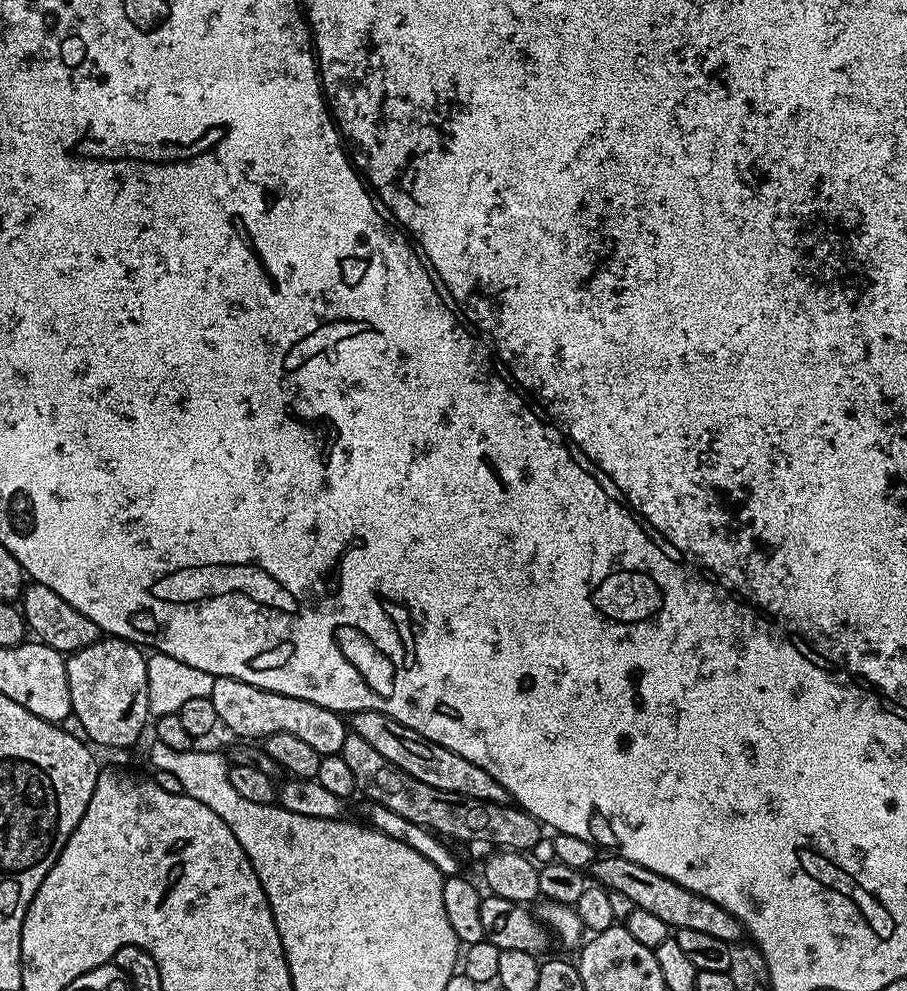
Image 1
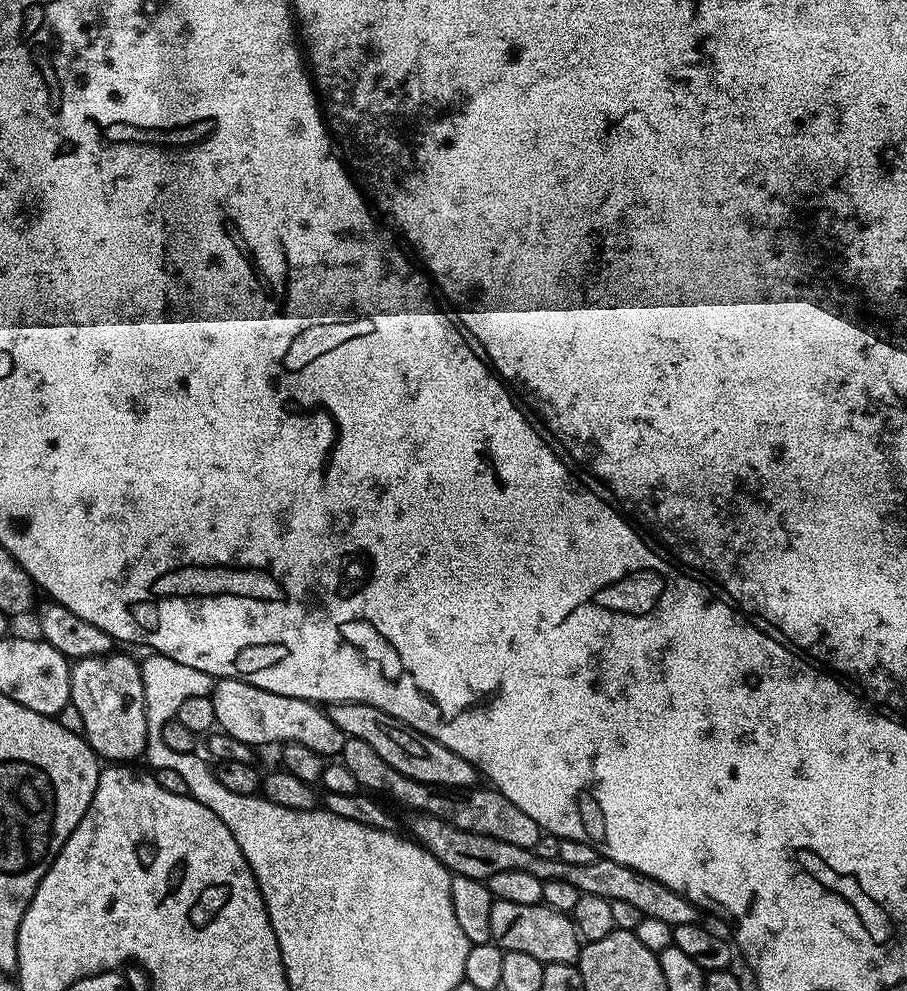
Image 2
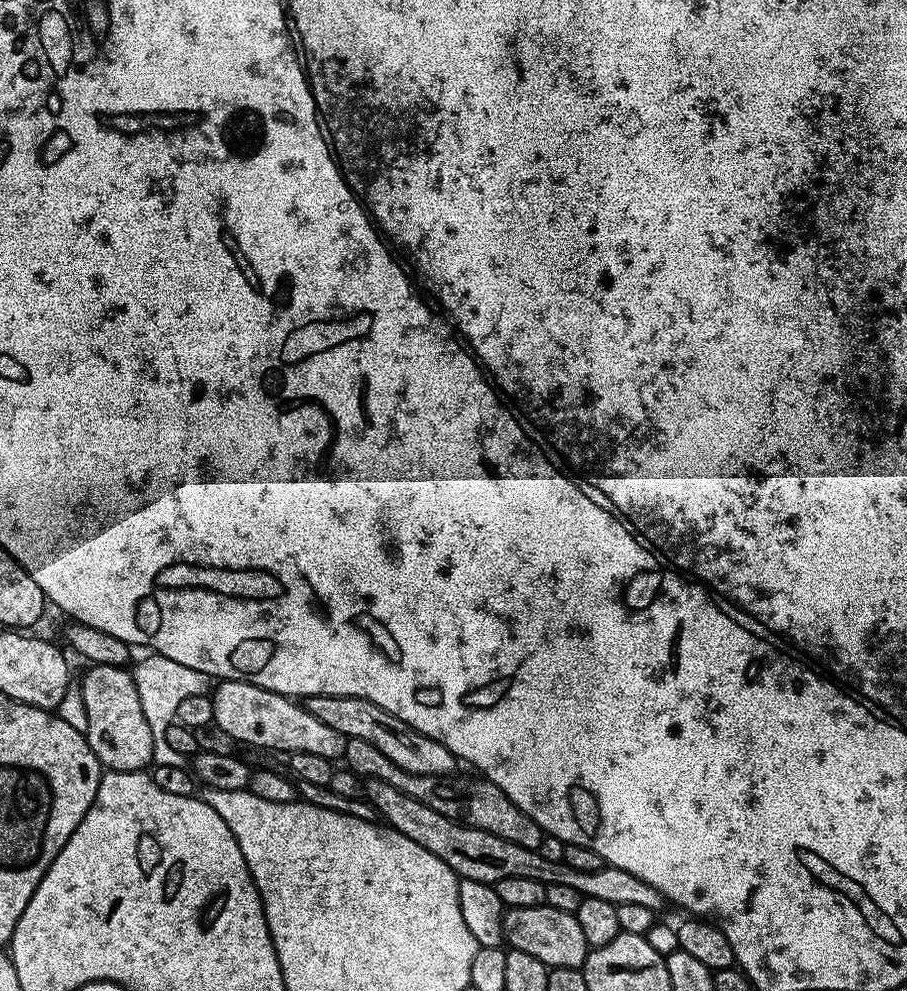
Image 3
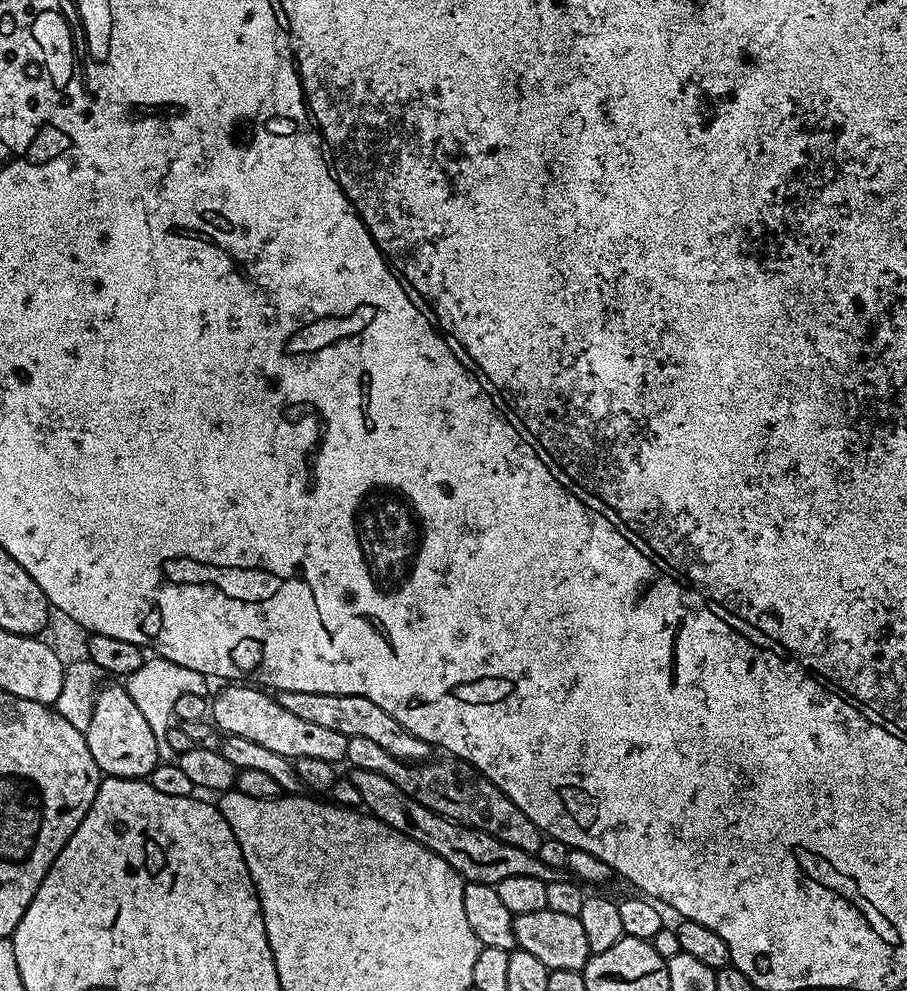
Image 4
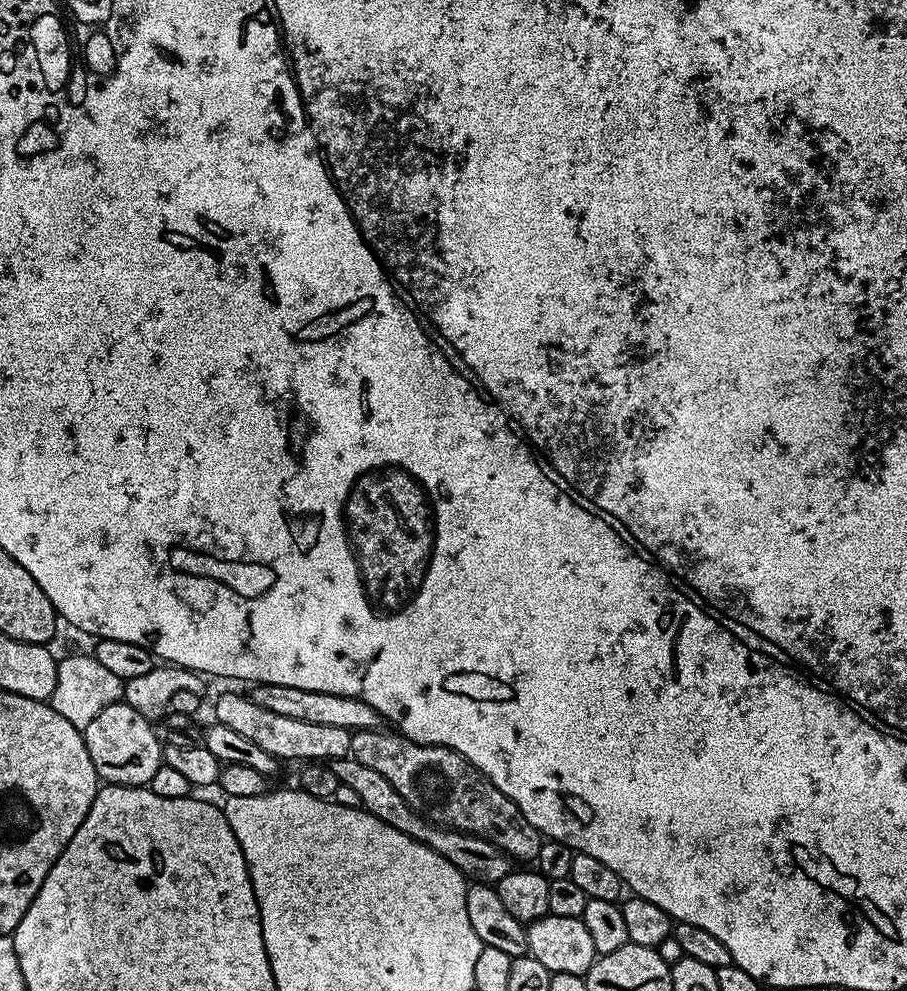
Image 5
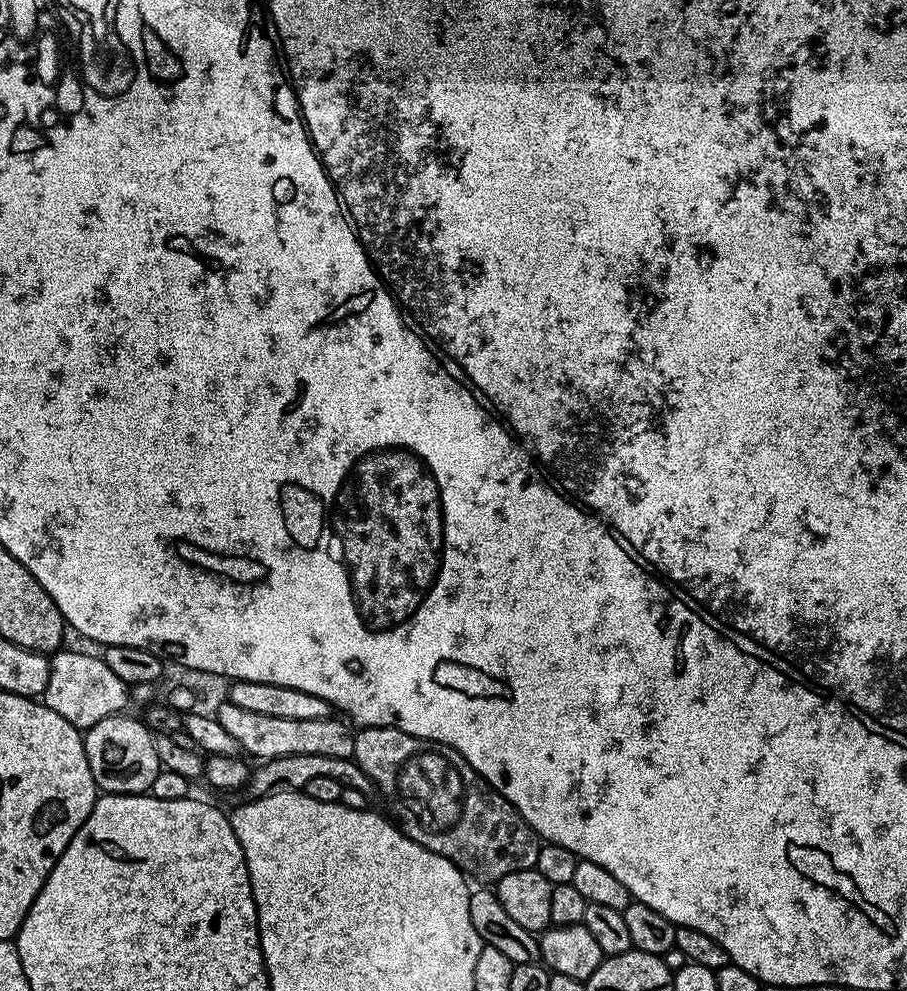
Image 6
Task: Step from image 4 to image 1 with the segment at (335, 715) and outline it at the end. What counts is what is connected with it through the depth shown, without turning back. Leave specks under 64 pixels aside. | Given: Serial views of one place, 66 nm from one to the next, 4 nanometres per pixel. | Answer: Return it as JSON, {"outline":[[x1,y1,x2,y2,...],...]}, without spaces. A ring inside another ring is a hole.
{"outline":[[374,710,353,712,350,716,350,732,351,735,370,742,370,746,374,746,374,750,378,750,378,754,382,754,382,758,386,758,386,762,394,762,394,766,398,766,398,770,402,770,410,778,414,778,418,784,434,786,434,790,446,790,450,794,458,794,469,800,481,800,491,804,509,803,510,797,502,786,502,782,490,778,490,774,486,774,486,770,482,770,482,766,474,766,474,762,466,762,466,758,462,758,462,754,454,754,450,750,446,750,446,746,438,746,438,742,430,742,430,738,422,738,422,734,418,734,418,730,414,730,410,726,402,726,402,722,398,722,386,714]]}

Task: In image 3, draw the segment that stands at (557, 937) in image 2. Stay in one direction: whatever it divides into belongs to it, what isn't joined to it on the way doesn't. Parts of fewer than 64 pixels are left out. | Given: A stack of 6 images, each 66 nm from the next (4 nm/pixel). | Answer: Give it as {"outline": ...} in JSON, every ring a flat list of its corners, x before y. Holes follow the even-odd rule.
{"outline":[[543,903,538,906,510,908,504,913,502,922,504,944,508,948,517,948,525,954,538,958,538,962,553,968,583,969,590,951,582,926,578,926,576,913,566,910,554,910,554,906]]}

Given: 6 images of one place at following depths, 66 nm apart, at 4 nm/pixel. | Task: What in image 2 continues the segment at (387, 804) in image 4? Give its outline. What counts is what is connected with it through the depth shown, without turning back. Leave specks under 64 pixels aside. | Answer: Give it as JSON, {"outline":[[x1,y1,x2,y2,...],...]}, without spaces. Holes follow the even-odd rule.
{"outline":[[419,810,413,811,411,815,408,820,409,830,407,829,411,837,418,841,420,847,426,849,441,866,455,875,486,882,501,870,526,870,526,874,534,874,534,878,539,880,570,882,572,886,578,886,581,894,594,894,598,898,606,898,610,901,627,902,636,907,641,916,659,918,661,922,673,926,697,923,698,909,695,904,690,903,682,894,670,890,670,886,630,866,622,866,618,862,603,858,586,862,586,866,574,866,562,859,538,858,538,854,531,848,514,846,514,842,502,842,486,834,462,830,446,822,441,816]]}

